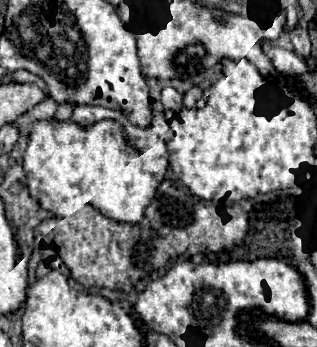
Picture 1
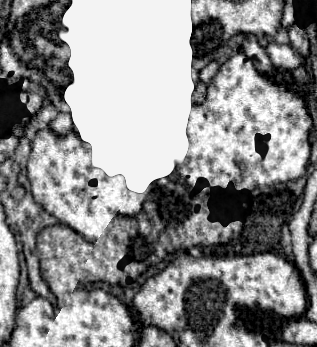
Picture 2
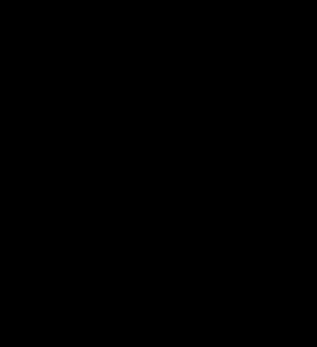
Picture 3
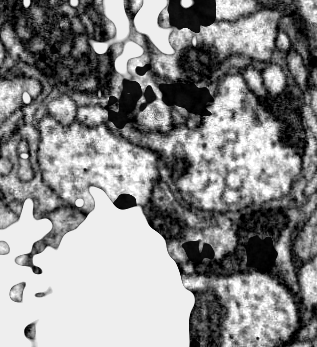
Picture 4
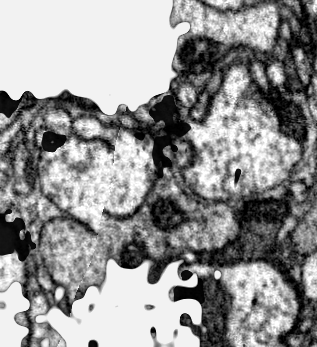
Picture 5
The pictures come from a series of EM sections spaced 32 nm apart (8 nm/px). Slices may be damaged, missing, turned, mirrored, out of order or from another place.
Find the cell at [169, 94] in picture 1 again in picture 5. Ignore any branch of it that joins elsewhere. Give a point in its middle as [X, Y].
[188, 96]

